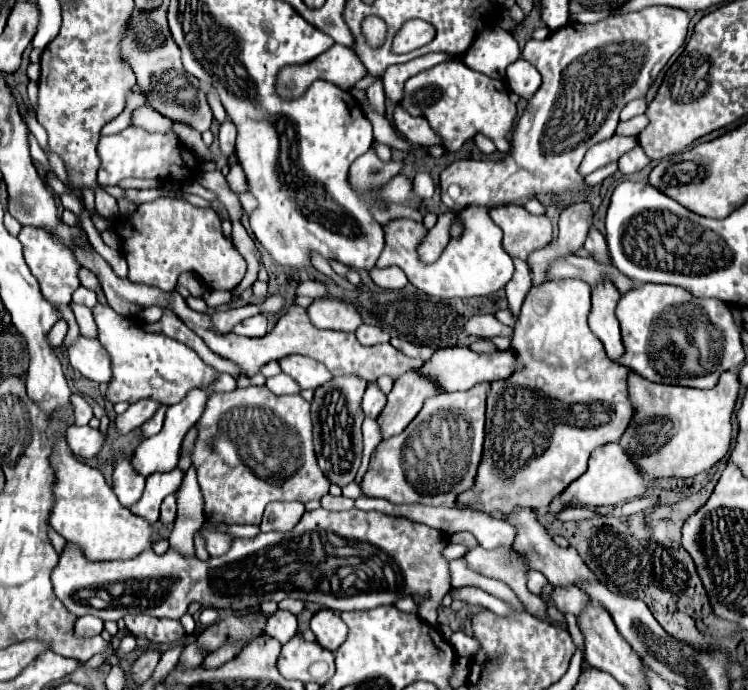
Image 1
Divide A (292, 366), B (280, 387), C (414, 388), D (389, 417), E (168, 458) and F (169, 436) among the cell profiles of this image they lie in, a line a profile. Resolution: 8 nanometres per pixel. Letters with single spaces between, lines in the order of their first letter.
A
B
C D
E F

